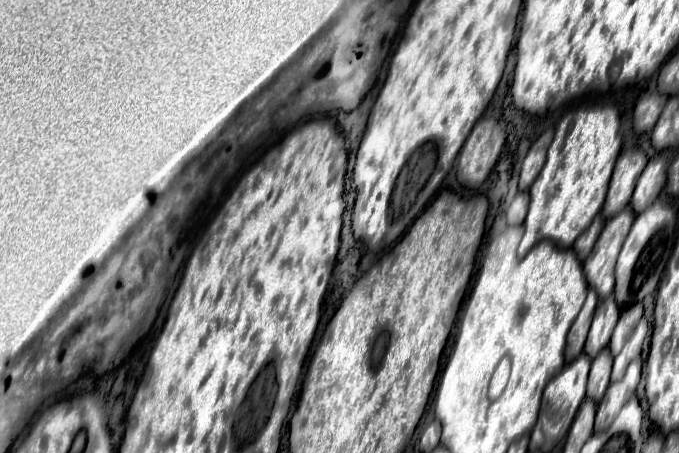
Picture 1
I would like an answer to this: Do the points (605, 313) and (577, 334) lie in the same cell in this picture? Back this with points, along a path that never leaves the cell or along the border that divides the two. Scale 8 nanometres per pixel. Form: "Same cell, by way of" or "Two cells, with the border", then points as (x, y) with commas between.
Two cells, with the border (583, 351), (586, 343), (586, 338), (592, 323), (592, 318), (599, 301)

